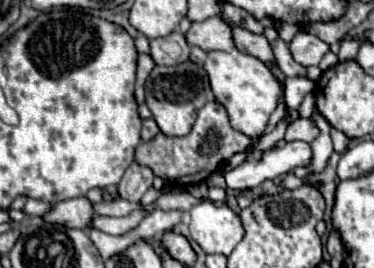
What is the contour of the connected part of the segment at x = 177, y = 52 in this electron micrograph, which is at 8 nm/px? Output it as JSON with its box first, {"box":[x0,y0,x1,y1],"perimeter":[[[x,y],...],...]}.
{"box":[149,31,189,65],"perimeter":[[[179,31],[169,33],[167,37],[157,37],[149,41],[149,55],[155,61],[155,65],[173,65],[183,63],[189,59],[189,45],[185,43],[185,37]]]}

